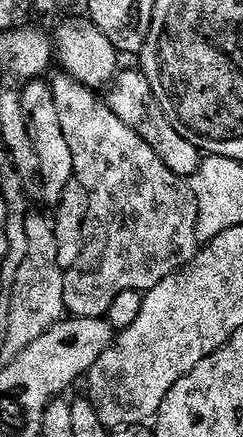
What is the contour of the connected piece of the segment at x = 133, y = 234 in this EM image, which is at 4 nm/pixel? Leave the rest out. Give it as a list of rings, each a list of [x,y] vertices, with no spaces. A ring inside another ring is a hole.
[[[58,71],[58,76],[51,80],[55,107],[59,114],[59,122],[63,129],[63,138],[67,138],[67,146],[71,146],[73,159],[73,175],[83,182],[83,190],[87,190],[87,218],[83,222],[83,250],[79,250],[79,258],[75,258],[75,266],[64,269],[63,302],[65,311],[73,318],[105,318],[111,310],[111,304],[125,290],[147,293],[163,278],[171,273],[186,268],[199,251],[197,223],[199,222],[199,206],[193,193],[192,183],[186,177],[175,174],[111,110],[108,99],[101,100],[94,89],[89,88],[82,80],[76,80],[68,72]]]

